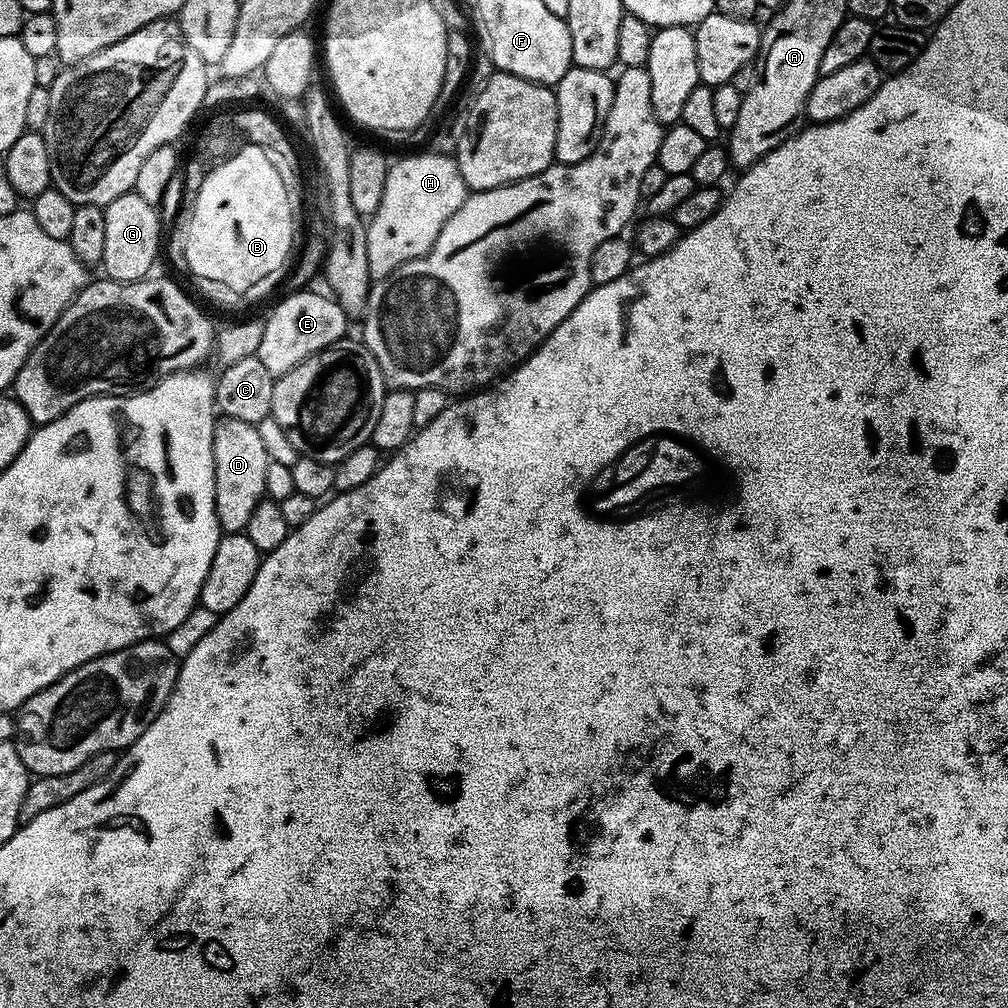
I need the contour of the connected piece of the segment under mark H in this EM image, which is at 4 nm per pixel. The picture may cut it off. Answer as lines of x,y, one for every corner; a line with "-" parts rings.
425,150
425,152
418,153
417,156
404,156
401,160
393,159
388,165
386,190
382,190
382,203
367,221
364,229
366,262
373,281
384,280
406,262
419,256
425,256
434,246
438,234
442,234
442,226
446,226
446,222
454,218
454,210
462,206
462,202
469,194
468,183
462,178
460,168
451,155

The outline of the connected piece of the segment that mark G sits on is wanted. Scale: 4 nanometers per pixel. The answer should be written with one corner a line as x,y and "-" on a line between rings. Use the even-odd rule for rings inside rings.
137,192
122,194
114,202
103,207
106,218
106,239
102,245
102,258
99,267
104,268
103,275
109,280
129,284
145,279
156,264
156,255
160,252
160,216
157,205
144,201

